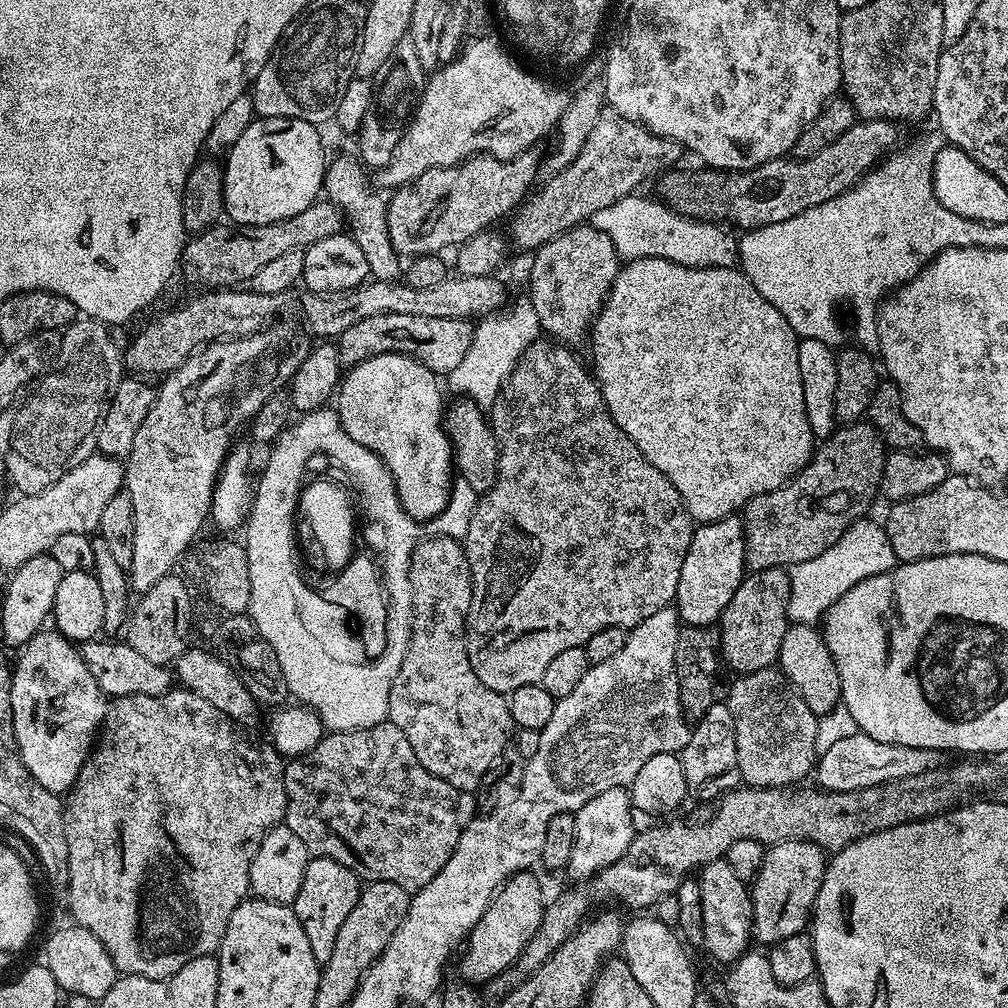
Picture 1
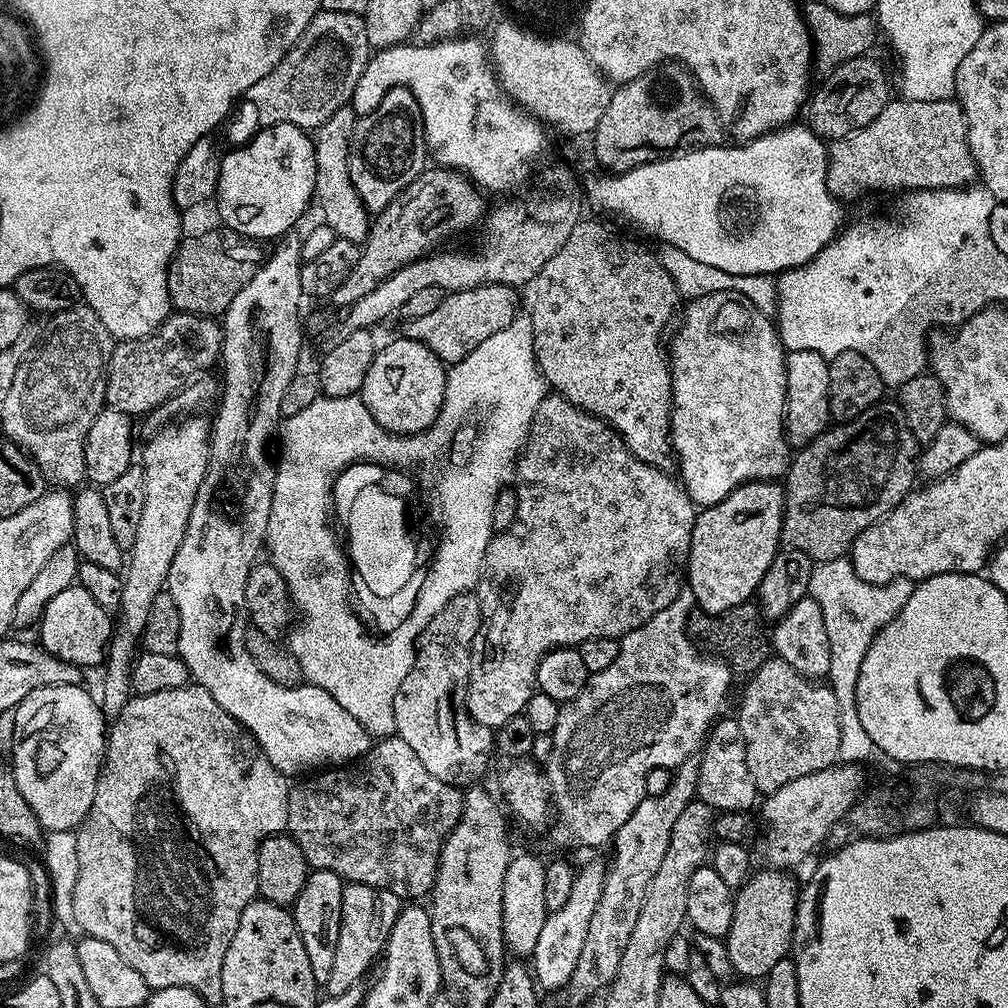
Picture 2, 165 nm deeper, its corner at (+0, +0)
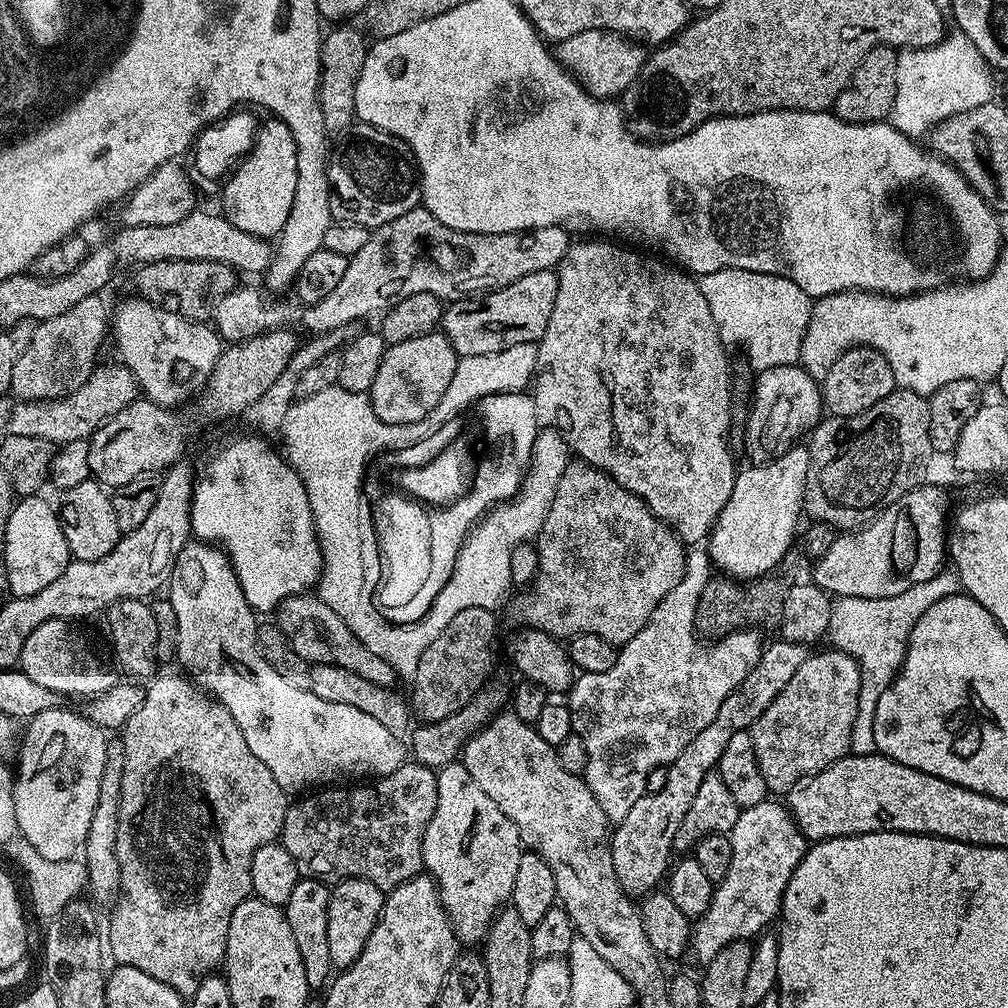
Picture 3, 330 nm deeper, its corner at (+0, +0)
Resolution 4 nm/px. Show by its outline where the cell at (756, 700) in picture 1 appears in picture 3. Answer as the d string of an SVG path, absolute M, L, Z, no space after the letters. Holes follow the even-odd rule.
M827 650L809 654L794 678L753 722L754 754L769 793L787 794L805 778L826 770L849 755L850 734L858 710L860 667L850 654Z

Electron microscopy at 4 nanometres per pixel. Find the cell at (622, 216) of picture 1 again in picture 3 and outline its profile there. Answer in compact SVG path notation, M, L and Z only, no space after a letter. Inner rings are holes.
M723 268L699 277L698 283L702 298L706 298L706 303L710 305L710 314L714 314L714 322L720 331L720 341L725 346L732 347L733 344L734 347L741 348L752 370L761 372L770 366L790 366L799 361L802 338L810 322L813 301L799 286L794 286L790 278L741 268Z

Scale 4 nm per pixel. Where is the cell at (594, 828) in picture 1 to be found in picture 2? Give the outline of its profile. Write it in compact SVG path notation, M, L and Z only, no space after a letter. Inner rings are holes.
M596 860L590 861L584 869L581 867L574 878L574 890L570 890L569 901L562 906L562 910L548 913L542 926L542 935L538 937L538 946L534 946L530 957L537 989L544 991L545 988L548 992L555 988L563 989L574 974L582 946L586 946L586 930L590 930L590 918L594 918L594 910L598 910L598 902L602 898L605 871L605 865Z

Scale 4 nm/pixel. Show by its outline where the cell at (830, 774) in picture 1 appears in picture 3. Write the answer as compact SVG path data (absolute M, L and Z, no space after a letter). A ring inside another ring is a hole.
M769 798L758 802L758 806L743 809L738 822L734 822L730 870L713 887L710 906L690 932L690 952L700 959L701 965L709 964L714 954L730 942L759 937L767 929L764 927L780 915L780 899L810 844L792 821L792 813L774 800Z

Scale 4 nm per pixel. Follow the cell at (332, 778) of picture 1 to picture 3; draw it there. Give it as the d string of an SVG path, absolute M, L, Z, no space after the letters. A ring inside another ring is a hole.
M405 762L398 766L398 770L394 770L394 774L361 784L364 784L361 788L328 786L293 799L286 810L278 840L290 858L294 858L294 866L298 866L305 880L339 882L350 878L366 878L366 882L374 882L374 886L387 894L402 882L421 875L424 867L422 838L438 806L436 772L424 764Z

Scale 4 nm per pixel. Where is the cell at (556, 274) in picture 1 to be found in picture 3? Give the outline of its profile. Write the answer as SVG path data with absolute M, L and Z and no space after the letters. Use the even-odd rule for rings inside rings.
M608 238L577 240L580 240L577 244L576 241L569 243L566 254L555 269L558 298L554 298L554 310L550 314L546 334L542 334L536 344L536 374L530 388L531 395L539 409L549 408L552 411L556 428L565 440L561 441L573 457L602 470L610 478L614 478L618 486L630 490L630 494L634 494L662 523L668 525L685 545L699 545L712 535L712 527L716 525L718 514L722 514L722 506L730 502L730 490L734 490L738 471L736 460L732 457L732 448L728 445L728 431L732 428L732 388L728 385L728 356L724 353L727 352L726 346L720 341L720 331L714 322L714 314L710 314L710 305L706 303L706 298L702 298L699 283L679 267Z

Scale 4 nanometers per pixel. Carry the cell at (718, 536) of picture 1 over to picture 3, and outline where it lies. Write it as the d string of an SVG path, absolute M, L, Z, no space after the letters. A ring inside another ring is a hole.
M793 446L782 454L782 458L774 458L769 464L748 466L748 469L737 471L734 490L730 490L730 502L722 506L722 514L718 514L716 525L712 527L712 535L706 541L709 561L716 564L723 575L741 582L759 580L767 576L780 564L780 559L788 552L792 539L797 539L796 523L802 520L802 505L806 490L806 470L810 466L810 454L807 447Z

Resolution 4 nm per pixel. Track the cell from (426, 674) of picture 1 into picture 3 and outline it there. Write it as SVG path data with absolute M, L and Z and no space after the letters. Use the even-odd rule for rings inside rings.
M471 608L454 614L446 630L439 632L434 642L426 646L422 658L415 661L416 677L412 680L410 704L421 721L435 722L453 716L489 683L492 647L496 644L496 615L490 608Z

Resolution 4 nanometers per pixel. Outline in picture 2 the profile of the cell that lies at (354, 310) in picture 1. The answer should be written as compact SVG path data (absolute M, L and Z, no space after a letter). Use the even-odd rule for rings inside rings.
M173 311L151 336L141 340L122 340L112 349L108 381L107 407L122 410L126 415L139 418L162 407L171 396L187 388L207 368L217 367L224 345L224 329L219 319L196 316L193 312Z

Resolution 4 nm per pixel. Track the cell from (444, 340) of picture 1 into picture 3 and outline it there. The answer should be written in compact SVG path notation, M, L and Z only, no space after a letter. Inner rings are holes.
M538 270L538 274L526 274L526 278L510 282L510 286L496 288L475 298L451 301L444 310L442 331L450 346L454 346L457 357L494 354L510 346L536 344L542 334L546 334L554 298L558 298L555 271Z

